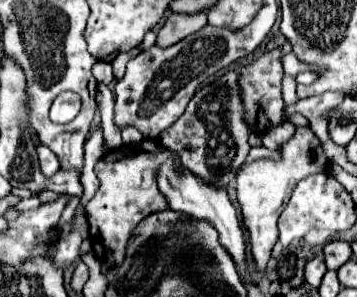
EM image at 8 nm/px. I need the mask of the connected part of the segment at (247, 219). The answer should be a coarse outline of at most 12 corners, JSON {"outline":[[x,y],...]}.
{"outline":[[307,126],[243,164],[237,200],[259,270],[297,182],[331,166]]}

